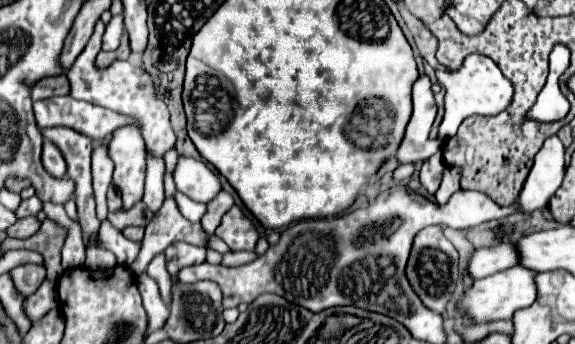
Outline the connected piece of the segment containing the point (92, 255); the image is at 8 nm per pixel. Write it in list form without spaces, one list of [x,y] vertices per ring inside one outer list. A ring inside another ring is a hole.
[[[87,248],[85,268],[107,270],[107,268],[115,268],[115,266],[117,266],[117,258],[115,258],[115,254],[107,252],[105,248]]]

